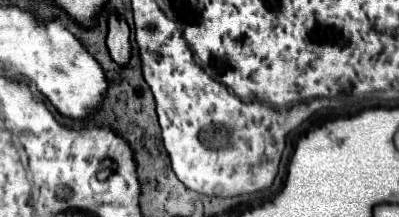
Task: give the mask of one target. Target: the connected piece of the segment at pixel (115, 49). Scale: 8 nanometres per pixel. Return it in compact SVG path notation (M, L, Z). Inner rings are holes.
M110 16L108 18L108 50L112 60L116 60L118 66L126 66L130 62L132 46L130 46L130 28L124 18Z

